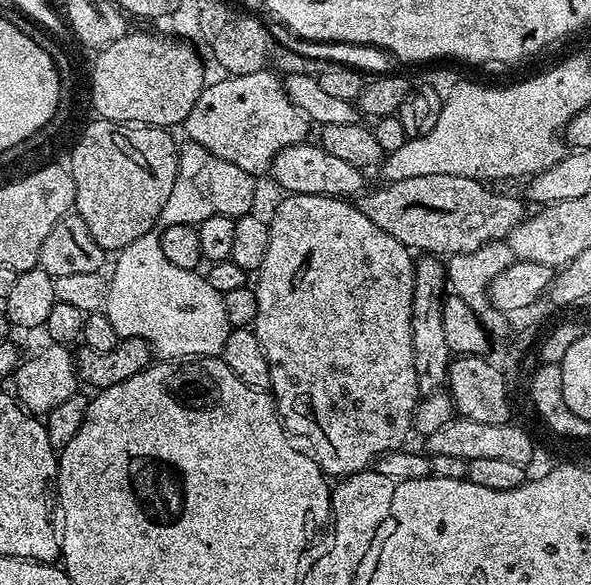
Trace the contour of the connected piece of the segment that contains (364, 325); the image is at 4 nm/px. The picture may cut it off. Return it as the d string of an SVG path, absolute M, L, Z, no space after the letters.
M292 193L283 196L283 201L274 209L274 218L269 218L270 238L268 239L268 255L264 255L264 263L256 271L258 277L258 285L253 286L256 295L256 319L253 323L253 331L256 339L260 339L260 347L264 351L264 355L270 364L270 387L269 392L272 394L274 403L278 407L278 416L282 418L283 426L287 434L293 435L295 438L303 437L310 446L308 452L311 457L317 461L318 466L322 468L323 473L330 479L341 479L351 477L353 473L361 473L369 470L373 466L374 460L385 453L393 453L401 450L402 445L406 441L406 436L412 433L414 424L414 411L418 407L420 394L418 392L418 384L416 383L416 359L412 359L412 295L414 294L414 262L411 250L407 249L396 239L392 239L392 235L388 235L388 231L380 231L380 227L376 227L376 223L372 223L372 219L368 219L368 215L364 215L358 210L357 204L351 203L349 200L341 197L325 197L324 195L300 195Z

